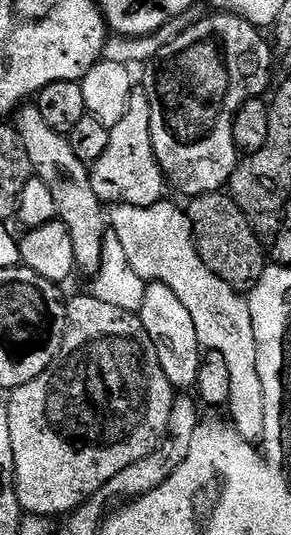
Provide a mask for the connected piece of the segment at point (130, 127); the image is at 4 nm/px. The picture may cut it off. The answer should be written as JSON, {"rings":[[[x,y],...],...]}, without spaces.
{"rings":[[[132,92],[130,103],[126,107],[126,115],[122,115],[117,125],[111,126],[110,143],[106,146],[102,159],[91,162],[90,172],[94,195],[98,195],[98,199],[105,206],[150,207],[154,203],[165,200],[166,178],[154,155],[154,143],[150,135],[150,103],[147,93]]]}

